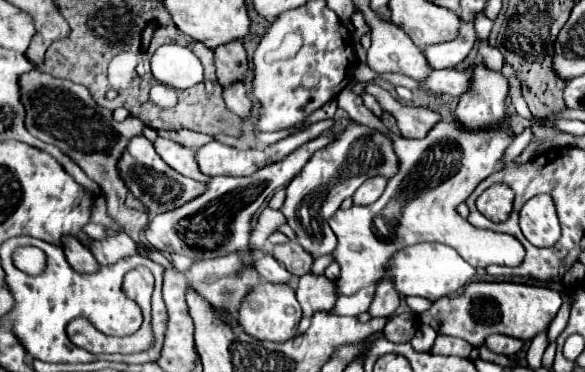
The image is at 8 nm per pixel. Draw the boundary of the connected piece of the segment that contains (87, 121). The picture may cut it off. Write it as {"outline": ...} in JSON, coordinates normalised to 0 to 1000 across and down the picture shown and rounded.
{"outline":[[[56,183],[46,199],[32,204],[32,242],[36,242],[36,274],[46,296],[43,312],[43,344],[50,360],[60,371],[97,392],[108,414],[121,419],[121,430],[159,484],[169,495],[179,543],[183,543],[183,575],[238,656],[241,688],[251,688],[251,667],[239,645],[241,618],[251,608],[251,570],[238,565],[221,565],[214,559],[214,527],[217,527],[217,500],[200,468],[200,430],[207,409],[214,403],[217,382],[227,366],[238,366],[244,349],[244,328],[238,317],[217,312],[210,328],[200,328],[190,306],[190,296],[173,290],[162,280],[156,253],[149,247],[145,231],[91,210],[87,199],[77,199],[63,183]]]}

